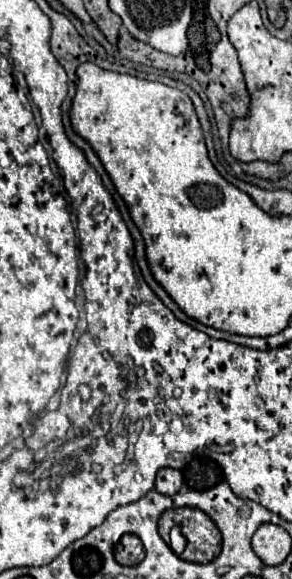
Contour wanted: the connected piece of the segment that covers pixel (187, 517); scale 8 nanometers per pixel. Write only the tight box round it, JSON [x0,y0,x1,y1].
[159,507,221,563]

